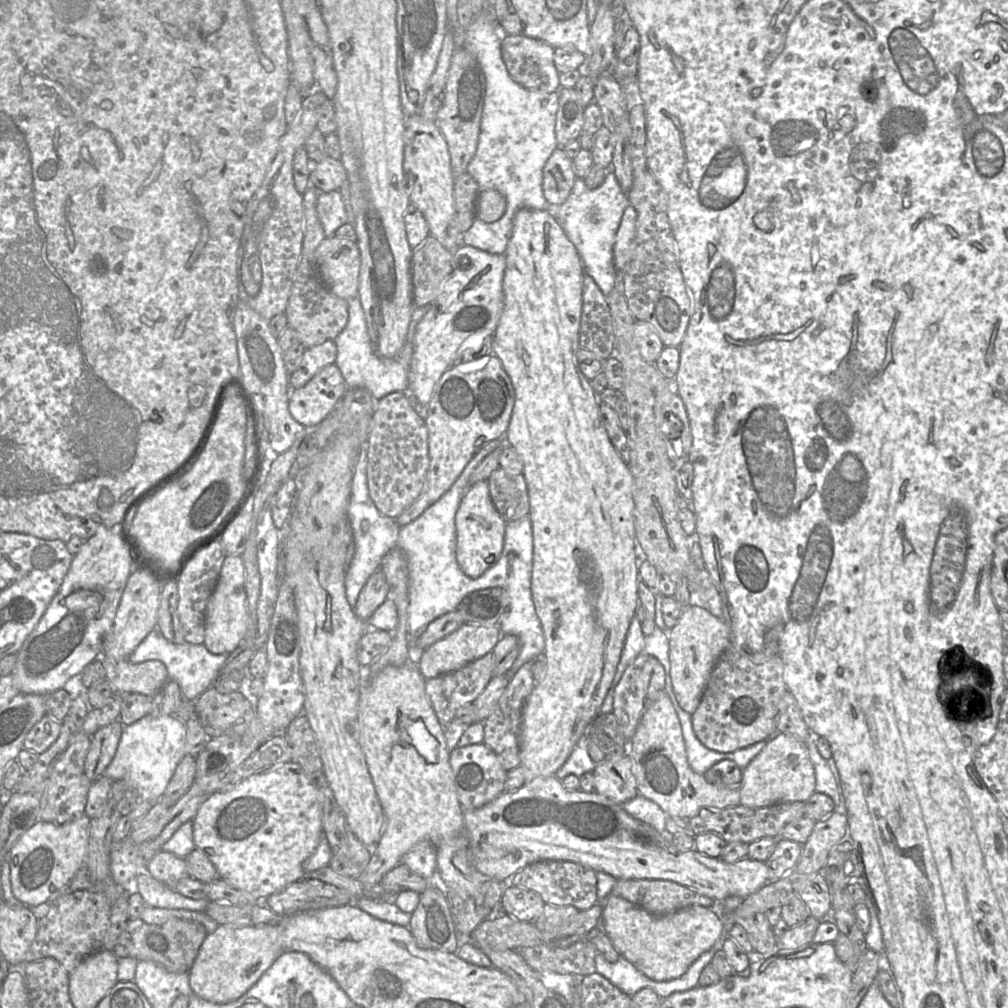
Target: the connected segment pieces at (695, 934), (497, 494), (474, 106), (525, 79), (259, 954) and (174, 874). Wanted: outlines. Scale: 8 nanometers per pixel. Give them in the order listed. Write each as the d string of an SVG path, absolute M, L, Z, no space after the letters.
M613 895L603 902L600 923L617 952L655 981L681 977L702 953L715 945L723 932L723 923L716 913L716 907L691 905L671 913L655 915Z
M502 467L488 478L491 501L507 522L529 515L528 488L523 473L509 474Z
M457 45L448 71L442 105L436 118L436 123L448 146L451 169L455 178L467 172L468 164L475 155L485 92L485 75L479 62L463 45Z
M502 35L501 53L508 74L517 84L532 91L553 93L561 88L560 73L554 65L554 51L555 48L539 39L523 35Z
M261 924L254 926L230 926L230 925L219 925L217 929L206 935L203 943L201 944L198 954L192 964L192 967L189 969L189 985L194 995L207 1000L212 1003L228 1003L234 1001L241 997L267 970L275 959L282 953L281 949L281 935L280 927L278 924Z
M163 850L147 861L146 871L171 889L175 889L180 879L189 876L185 858Z

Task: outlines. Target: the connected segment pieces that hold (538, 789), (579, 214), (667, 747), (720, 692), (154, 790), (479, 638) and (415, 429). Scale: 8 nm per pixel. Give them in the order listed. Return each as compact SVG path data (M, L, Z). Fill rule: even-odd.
M539 776L534 778L531 781L527 781L521 788L515 791L504 792L498 797L496 797L491 802L482 806L478 809L470 809L464 810L464 824L466 835L469 840L469 862L471 865L482 875L498 880L498 881L506 881L510 883L511 876L516 872L524 868L525 866L538 862L541 860L553 860L553 861L572 861L579 863L581 865L592 868L593 870L602 871L607 874L612 875L614 878L621 880L630 880L630 879L661 879L661 880L669 880L686 886L688 888L697 891L700 894L706 895L716 902L721 902L728 896L738 896L741 898L746 898L750 894L756 892L761 887L766 885L769 881L769 868L766 862L752 860L748 857L738 860L734 863L727 863L723 861L721 858L713 858L708 855L705 855L696 849L691 849L687 851L678 850L671 842L671 836L674 834L668 834L667 832L660 833L651 825L638 820L632 816L630 816L621 805L611 801L610 799L598 794L593 791L591 793L587 793L580 790L569 790L564 787L562 781L558 779L556 776Z
M611 166L606 169L602 184L589 189L583 178L576 178L571 193L566 201L558 206L549 206L549 210L564 230L568 239L575 246L584 268L604 296L608 295L615 285L616 268L614 266L613 247L616 234L626 207L630 204L614 174Z
M662 693L641 717L635 734L628 742L626 755L633 762L638 793L658 804L668 816L688 819L700 811L740 804L739 787L715 786L690 768L680 720L666 693Z
M731 644L715 664L701 701L691 714L694 733L704 746L722 753L733 752L762 741L777 731L780 700L785 691L783 662L779 655L746 657Z
M147 714L123 726L116 753L103 776L112 781L124 780L130 789L137 791L140 800L154 805L163 797L177 765L186 756L185 743L185 722L174 715Z
M463 624L457 630L427 647L417 668L425 679L438 677L461 669L493 651L499 641L498 625Z
M408 391L392 392L376 401L367 457L370 497L382 514L396 519L421 493L429 467L428 429L410 405Z

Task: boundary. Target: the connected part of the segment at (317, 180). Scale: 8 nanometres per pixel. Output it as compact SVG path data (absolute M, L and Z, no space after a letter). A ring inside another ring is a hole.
M328 156L322 162L312 164L309 184L319 192L339 190L346 180L347 172L339 159Z

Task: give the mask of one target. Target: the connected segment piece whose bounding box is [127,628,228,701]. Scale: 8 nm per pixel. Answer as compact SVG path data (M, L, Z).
M155 628L137 645L127 659L134 664L147 660L161 661L167 669L169 679L177 682L180 686L183 697L194 701L211 687L219 677L220 671L228 659L228 655L213 654L203 643L173 643L167 640L161 632Z

